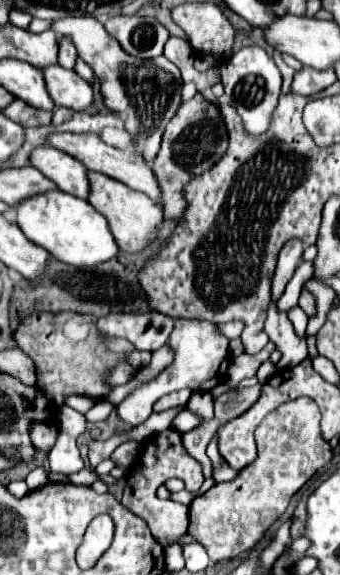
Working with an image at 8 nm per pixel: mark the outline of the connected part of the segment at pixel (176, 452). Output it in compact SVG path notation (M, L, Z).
M167 428L153 438L141 442L137 452L137 464L133 464L127 472L127 484L121 504L139 518L145 518L155 538L167 540L167 544L179 544L179 538L187 532L187 508L177 502L157 498L157 488L169 478L181 478L185 482L185 490L189 492L197 492L203 484L203 466L199 466L199 462L189 456L183 446L181 432L175 428Z

